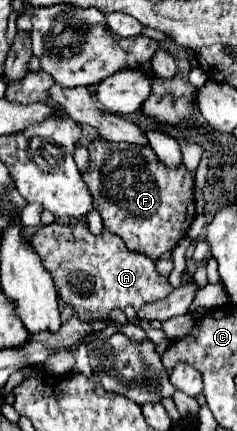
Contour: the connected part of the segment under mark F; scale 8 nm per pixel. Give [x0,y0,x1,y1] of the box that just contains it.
[81,138,195,260]

